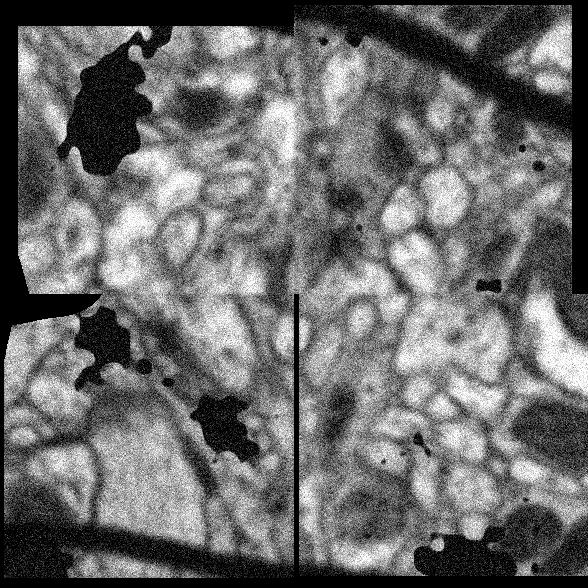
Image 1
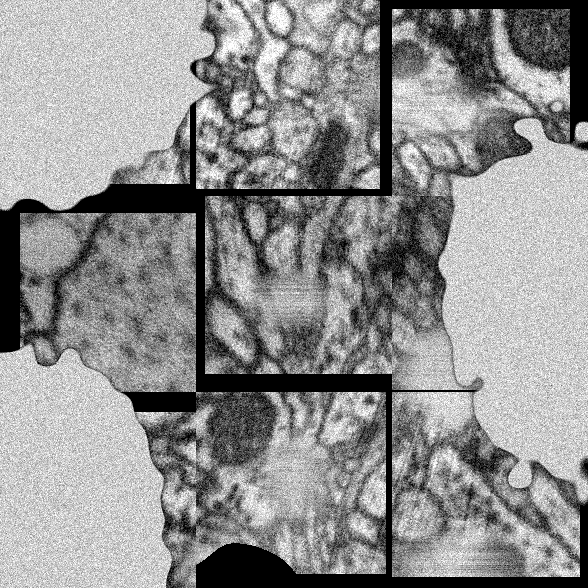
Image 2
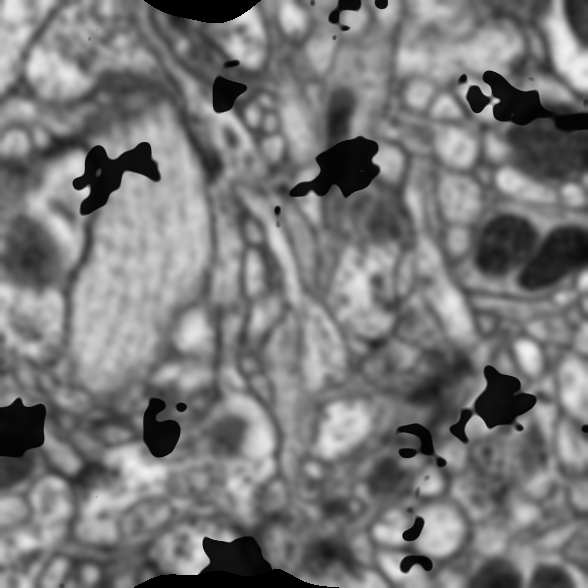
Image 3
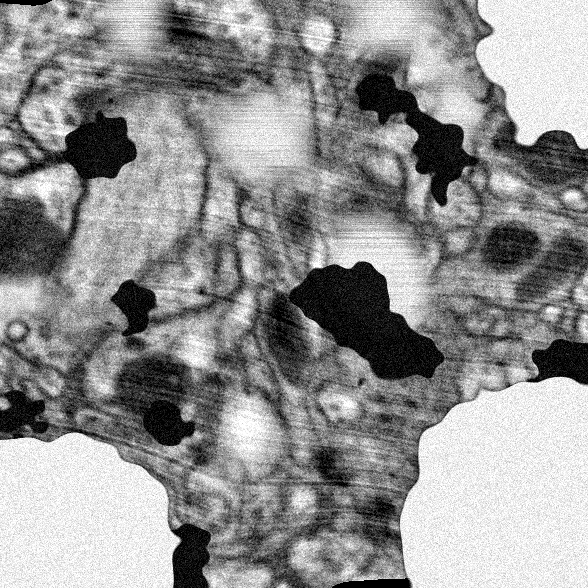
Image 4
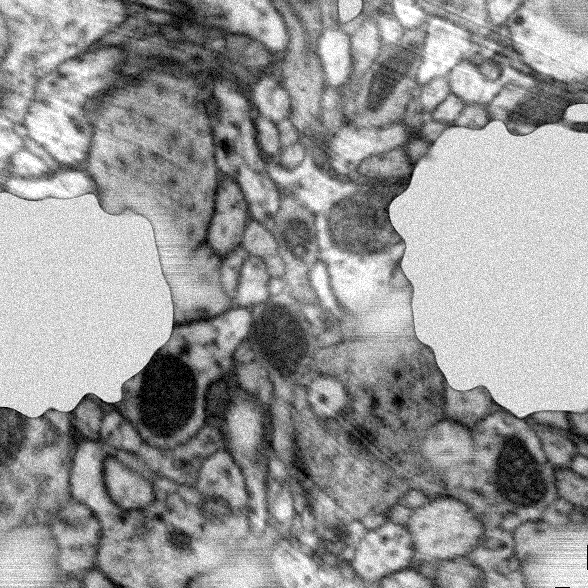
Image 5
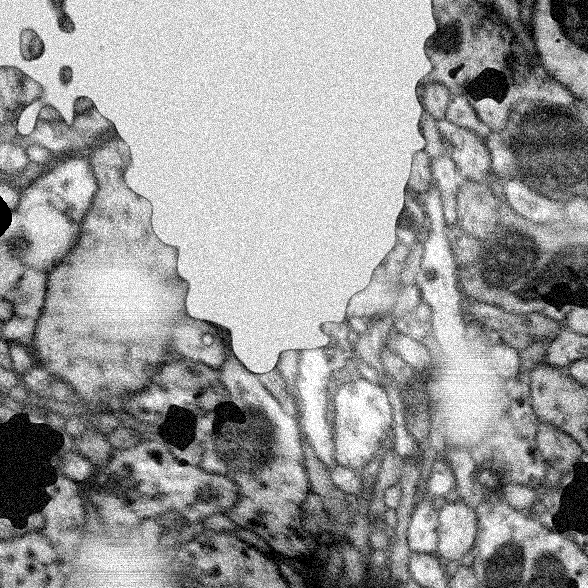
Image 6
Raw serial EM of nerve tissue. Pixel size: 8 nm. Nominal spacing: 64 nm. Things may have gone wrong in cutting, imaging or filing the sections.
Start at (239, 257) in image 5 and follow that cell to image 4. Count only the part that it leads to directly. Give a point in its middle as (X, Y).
(228, 267)

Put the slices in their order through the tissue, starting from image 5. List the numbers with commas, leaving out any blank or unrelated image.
5, 4, 1, 3, 6, 2

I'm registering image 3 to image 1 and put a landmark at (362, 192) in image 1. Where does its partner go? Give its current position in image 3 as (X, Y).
(352, 509)

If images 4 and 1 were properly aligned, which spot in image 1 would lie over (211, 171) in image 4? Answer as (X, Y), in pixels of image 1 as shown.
(211, 506)

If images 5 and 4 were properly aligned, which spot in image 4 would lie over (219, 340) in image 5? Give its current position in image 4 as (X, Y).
(223, 331)

